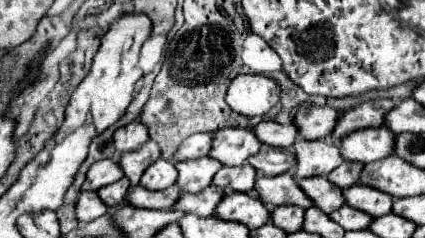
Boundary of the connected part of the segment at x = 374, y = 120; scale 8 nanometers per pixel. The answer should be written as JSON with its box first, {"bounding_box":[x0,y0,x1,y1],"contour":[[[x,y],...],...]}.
{"bounding_box":[333,98,395,144],"contour":[[[383,98],[383,100],[371,100],[365,102],[353,110],[347,110],[333,132],[333,142],[339,144],[345,136],[349,136],[355,130],[363,130],[363,128],[379,128],[385,124],[385,116],[389,114],[389,110],[395,106],[393,100]]]}

